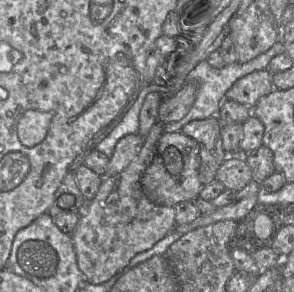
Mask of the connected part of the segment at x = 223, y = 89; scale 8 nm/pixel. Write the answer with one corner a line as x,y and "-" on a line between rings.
263,53
256,58
252,59
246,63
234,62
232,64
227,64
224,68
221,69
213,69
208,66
208,62
206,66
203,66
199,71
197,71
190,82
190,84
194,87
195,90
195,102
184,117
180,120
164,124
164,133
172,133
181,131
182,127
187,123
193,120
201,120
206,119
212,116
217,116
220,110
221,104
225,100
226,92
232,87
232,85
242,77
254,72
260,71
268,68
269,62
274,58
272,55
266,55

